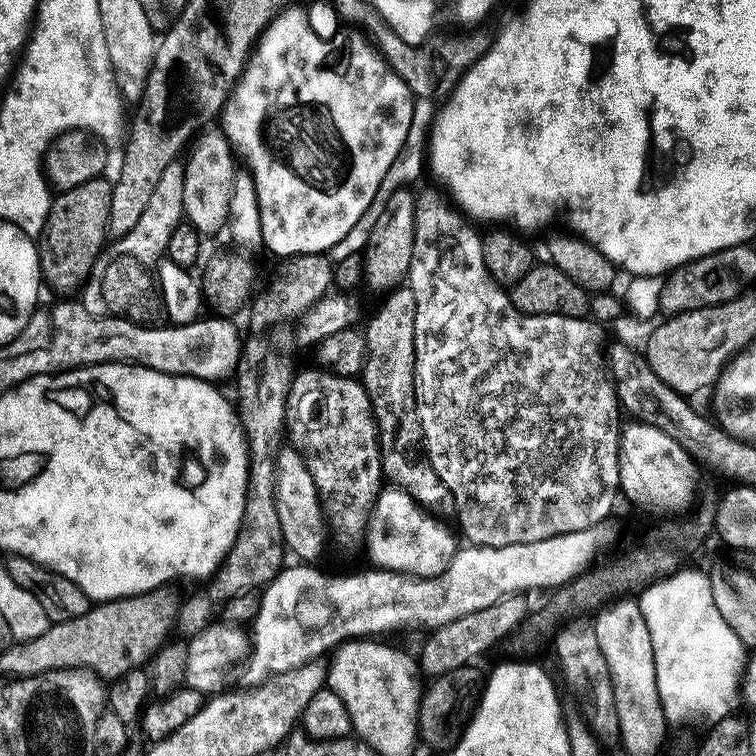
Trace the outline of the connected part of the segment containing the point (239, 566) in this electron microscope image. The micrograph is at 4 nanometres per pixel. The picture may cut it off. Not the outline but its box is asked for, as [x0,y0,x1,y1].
[174,466,286,637]

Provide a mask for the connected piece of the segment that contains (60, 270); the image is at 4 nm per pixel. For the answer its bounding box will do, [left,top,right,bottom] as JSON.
[38,178,113,292]

